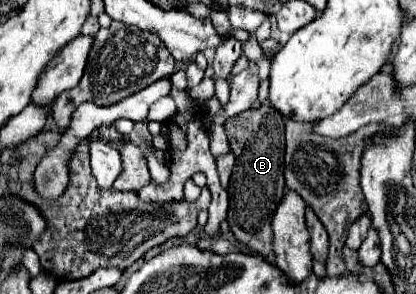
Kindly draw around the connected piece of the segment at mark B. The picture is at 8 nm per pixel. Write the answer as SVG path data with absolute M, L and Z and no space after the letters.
M261 104L259 108L245 110L241 114L235 114L225 120L225 132L231 142L231 150L237 156L235 168L229 182L229 214L227 222L231 226L231 232L235 238L253 248L257 254L261 254L267 260L275 260L271 242L271 216L275 212L275 206L279 204L283 190L285 190L285 178L283 178L283 152L285 152L285 124L279 110L275 110L271 104Z

